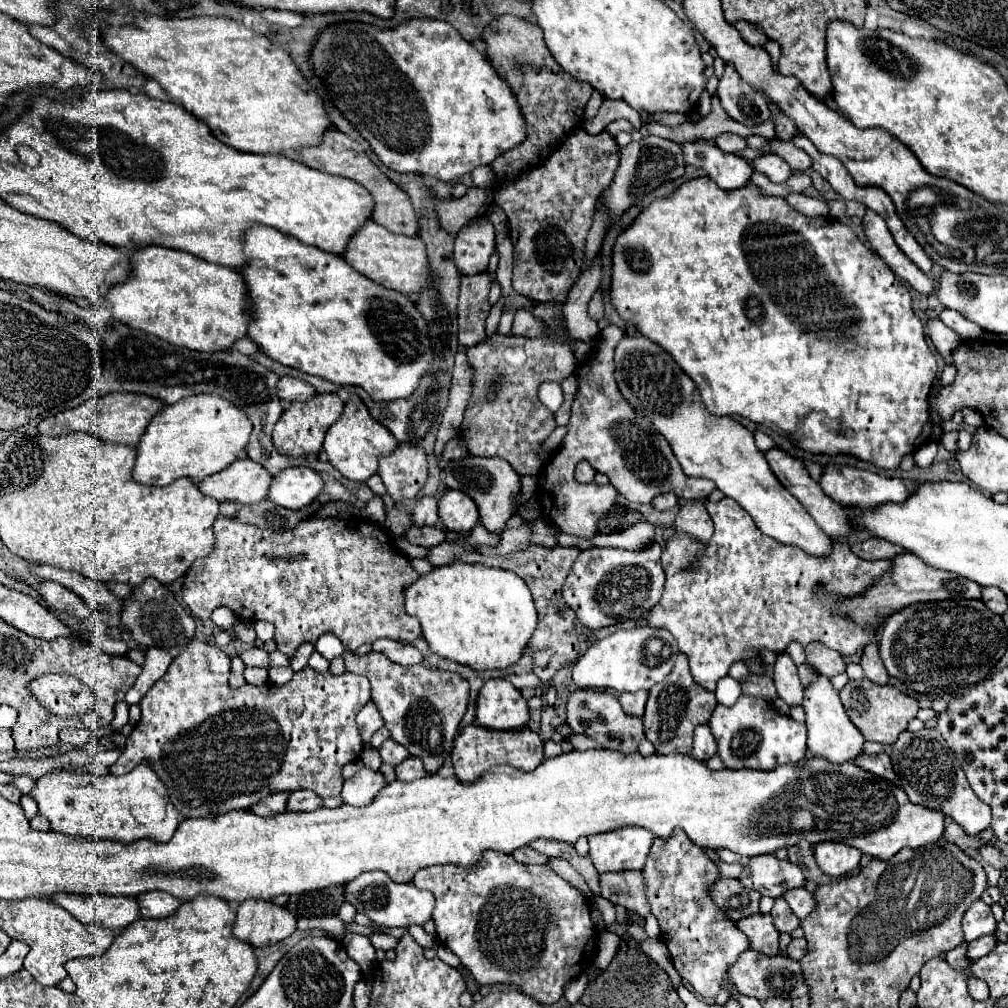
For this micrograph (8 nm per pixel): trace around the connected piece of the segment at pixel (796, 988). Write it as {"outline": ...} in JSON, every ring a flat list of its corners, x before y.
{"outline":[[745,950,735,966,731,966,729,972,731,982,737,986,737,990,743,996,753,996,759,1002,765,1002,771,996,781,996,781,998,799,998,799,996,809,996,811,988,805,982,805,974,801,970,801,964,789,956,765,956,755,950]]}

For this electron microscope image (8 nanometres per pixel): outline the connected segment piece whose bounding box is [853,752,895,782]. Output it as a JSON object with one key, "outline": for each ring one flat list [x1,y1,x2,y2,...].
{"outline":[[879,752,879,754,873,754,873,756,861,754,861,756,857,756,853,762,855,762,859,768,863,768,863,770,867,770,867,772,871,772,871,774,877,774,877,776,889,780,889,782,895,782,895,772,893,772,891,760,889,760,889,756,887,756,885,752]]}

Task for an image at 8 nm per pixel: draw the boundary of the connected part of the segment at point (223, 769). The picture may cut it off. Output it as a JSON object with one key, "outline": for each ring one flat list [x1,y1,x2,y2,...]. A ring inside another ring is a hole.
{"outline":[[193,640,141,700,143,716,127,736,125,750,109,772,121,776,139,764,151,766,185,820,211,818,229,810,249,810,255,802,263,800,263,796,283,790,295,792,309,788,321,798,339,796,343,786,341,768,349,762,357,762,363,752,363,740,355,718,371,700,367,678,353,672,343,672,339,676,331,672,319,674,305,666,295,672,285,686,267,682,263,686,245,684,241,688,231,688,227,682,231,672,229,662,231,660,223,650,209,642],[273,760,279,764,277,770,271,768]]}

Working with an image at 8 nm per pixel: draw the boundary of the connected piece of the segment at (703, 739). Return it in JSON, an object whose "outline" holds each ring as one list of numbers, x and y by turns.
{"outline":[[709,724,697,726,695,732,693,732,693,750,691,750,691,756,697,758,697,760,707,760,715,752,717,752,717,744,715,744,715,738,713,738,713,734,709,730]]}

